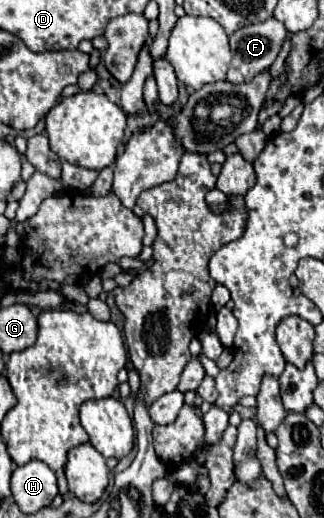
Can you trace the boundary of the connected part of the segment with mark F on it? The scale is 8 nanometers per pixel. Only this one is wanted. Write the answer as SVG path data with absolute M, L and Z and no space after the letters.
M267 19L263 23L255 23L255 25L247 25L241 27L239 31L235 31L229 37L229 45L231 45L231 53L233 53L233 61L231 67L227 71L227 81L237 85L237 83L249 83L249 79L253 79L255 75L259 75L261 71L267 71L273 61L277 59L283 43L287 37L287 29L283 23L279 23L277 19Z

